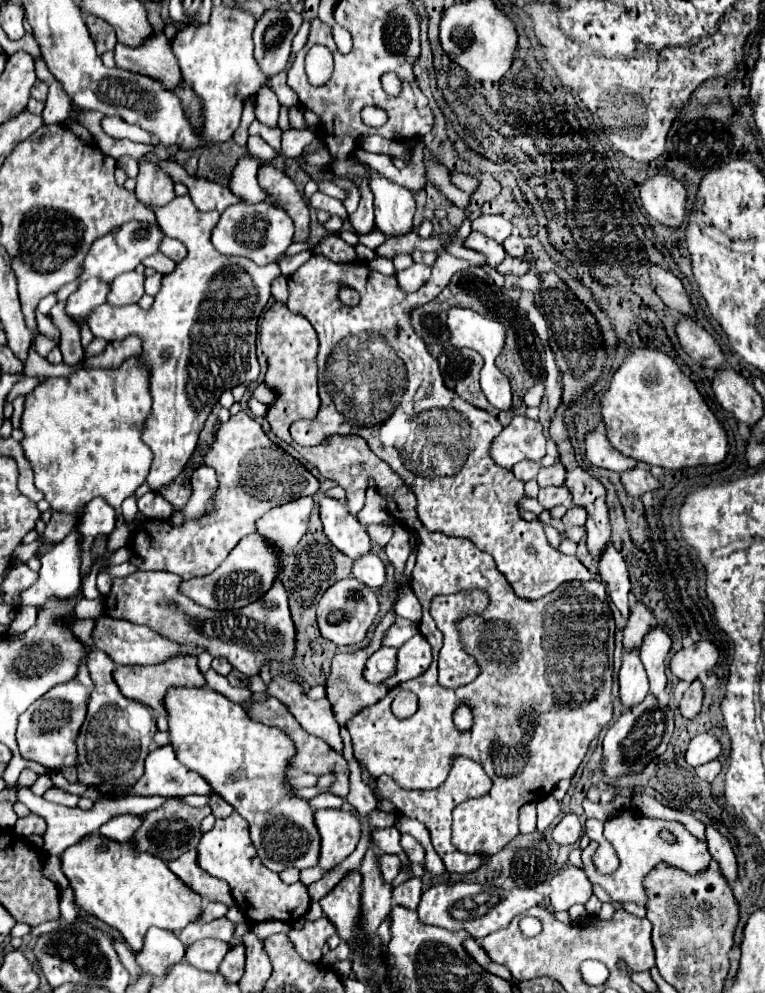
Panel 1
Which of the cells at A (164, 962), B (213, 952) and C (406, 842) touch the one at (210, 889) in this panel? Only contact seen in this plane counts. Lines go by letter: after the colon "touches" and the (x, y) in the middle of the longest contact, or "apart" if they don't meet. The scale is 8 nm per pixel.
A: apart
B: apart
C: apart

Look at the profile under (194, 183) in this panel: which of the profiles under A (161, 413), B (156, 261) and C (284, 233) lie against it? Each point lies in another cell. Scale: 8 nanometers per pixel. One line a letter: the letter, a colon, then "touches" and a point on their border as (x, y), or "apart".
A: touches (199, 208)
B: apart
C: touches (232, 204)

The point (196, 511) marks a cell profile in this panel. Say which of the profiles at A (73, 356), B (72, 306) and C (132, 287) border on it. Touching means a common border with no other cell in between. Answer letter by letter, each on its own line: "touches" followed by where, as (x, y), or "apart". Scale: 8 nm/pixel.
A: apart
B: apart
C: apart

